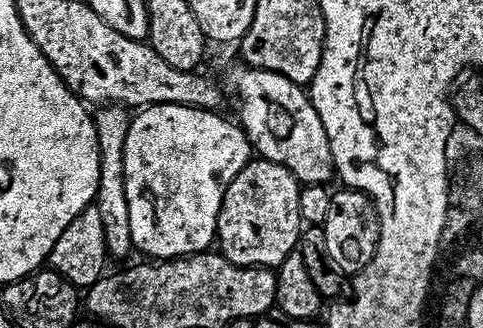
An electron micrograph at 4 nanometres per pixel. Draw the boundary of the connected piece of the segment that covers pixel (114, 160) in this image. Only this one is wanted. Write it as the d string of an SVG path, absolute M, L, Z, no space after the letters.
M104 105L95 112L94 122L98 133L100 149L100 177L94 206L100 213L103 228L106 229L106 249L113 260L124 259L133 254L132 237L130 235L130 205L126 205L126 165L124 150L130 115L123 106Z

